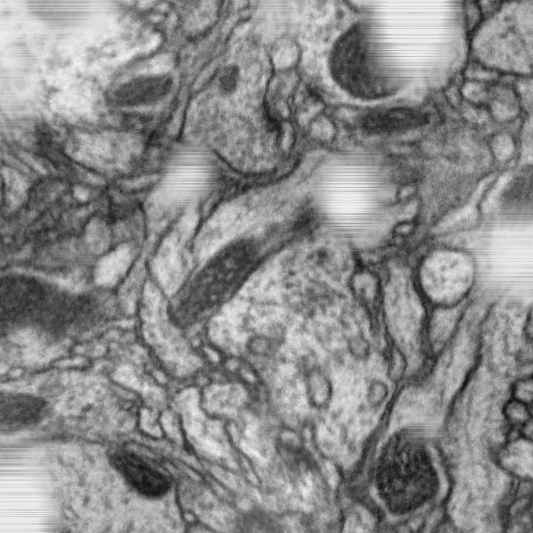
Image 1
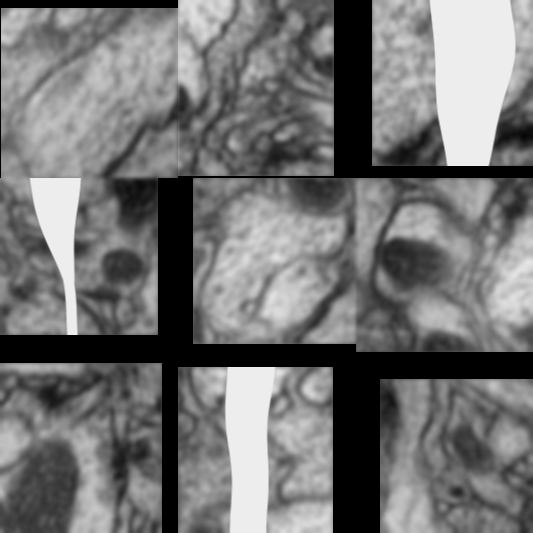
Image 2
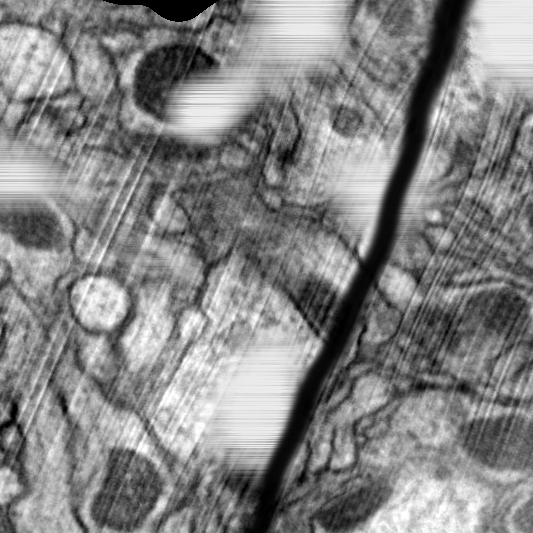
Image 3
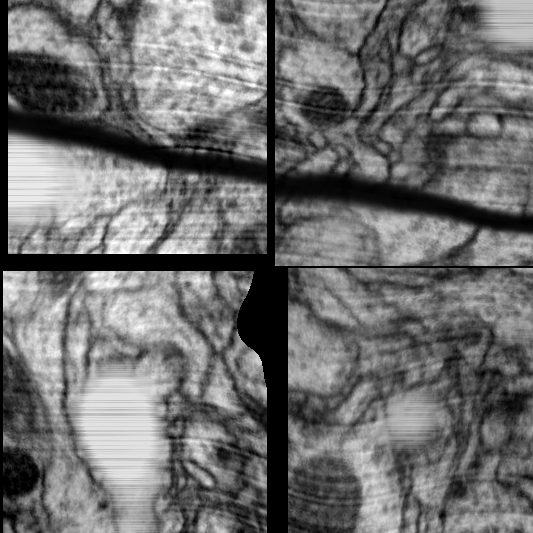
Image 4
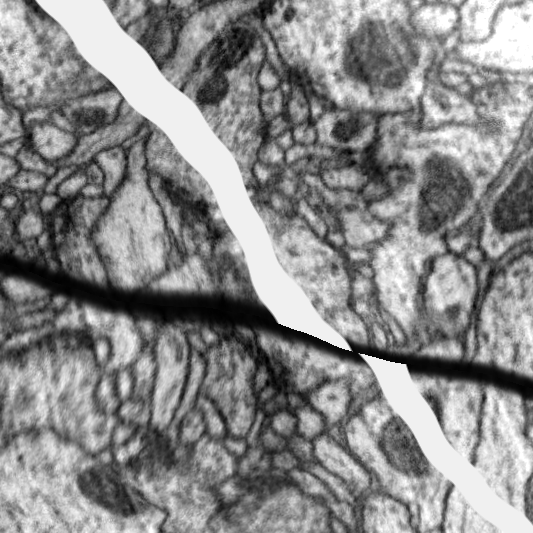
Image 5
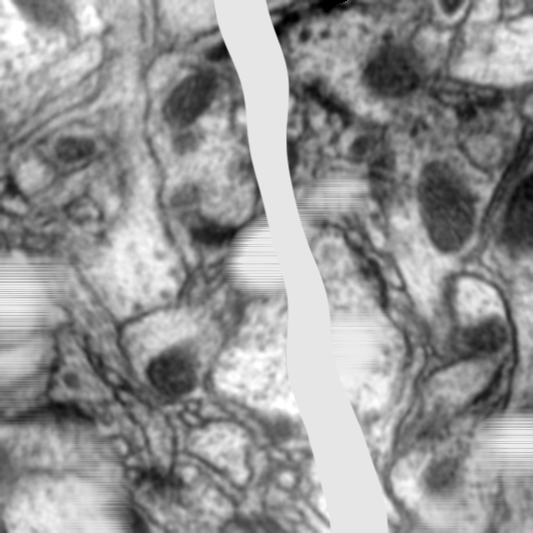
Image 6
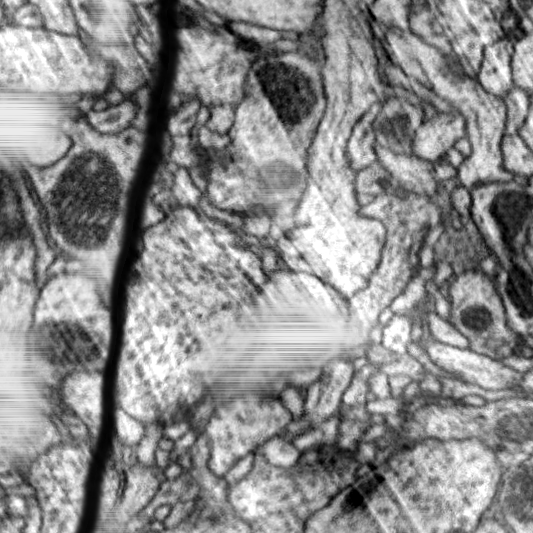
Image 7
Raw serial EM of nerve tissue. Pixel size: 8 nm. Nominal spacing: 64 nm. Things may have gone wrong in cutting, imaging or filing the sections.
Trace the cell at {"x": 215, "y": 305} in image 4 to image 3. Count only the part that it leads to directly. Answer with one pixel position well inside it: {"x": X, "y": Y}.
{"x": 523, "y": 156}

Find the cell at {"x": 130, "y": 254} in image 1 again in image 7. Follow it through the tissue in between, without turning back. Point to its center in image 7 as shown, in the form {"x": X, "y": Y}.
{"x": 467, "y": 366}

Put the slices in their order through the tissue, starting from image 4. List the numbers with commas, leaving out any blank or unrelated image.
4, 2, 7, 6, 5, 3, 1

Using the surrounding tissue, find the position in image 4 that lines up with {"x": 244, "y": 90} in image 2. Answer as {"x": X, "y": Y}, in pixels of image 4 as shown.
{"x": 400, "y": 74}

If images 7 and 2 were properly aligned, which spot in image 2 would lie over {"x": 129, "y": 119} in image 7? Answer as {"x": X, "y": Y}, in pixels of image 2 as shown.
{"x": 93, "y": 403}

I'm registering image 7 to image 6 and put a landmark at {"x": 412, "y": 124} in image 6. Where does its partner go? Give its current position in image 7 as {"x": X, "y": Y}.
{"x": 131, "y": 135}

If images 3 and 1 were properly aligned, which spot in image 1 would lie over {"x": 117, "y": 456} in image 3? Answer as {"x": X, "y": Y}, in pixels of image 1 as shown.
{"x": 416, "y": 433}

